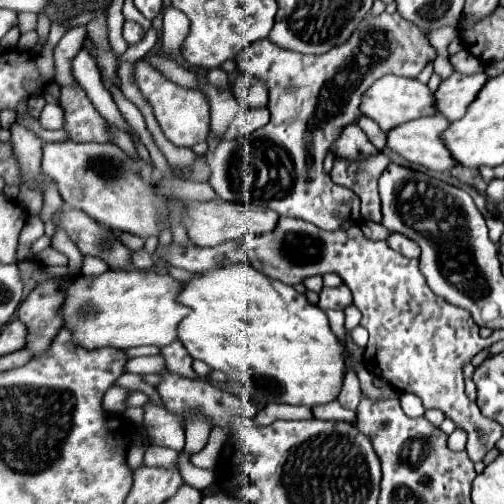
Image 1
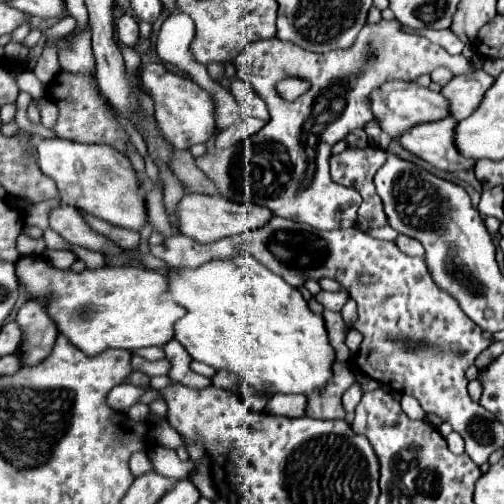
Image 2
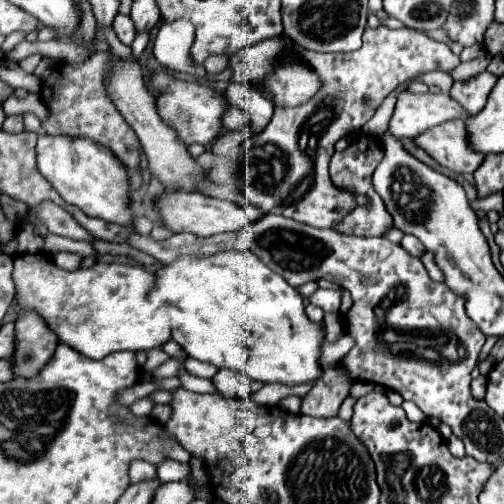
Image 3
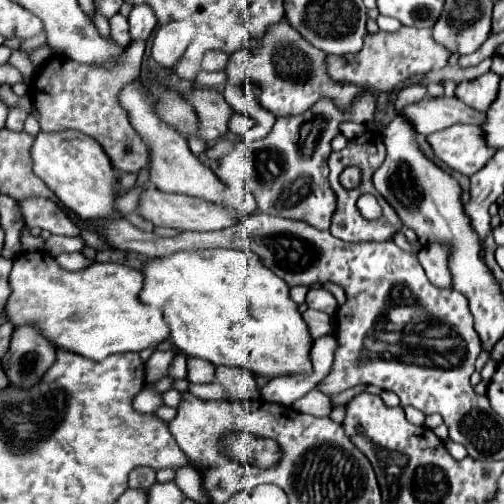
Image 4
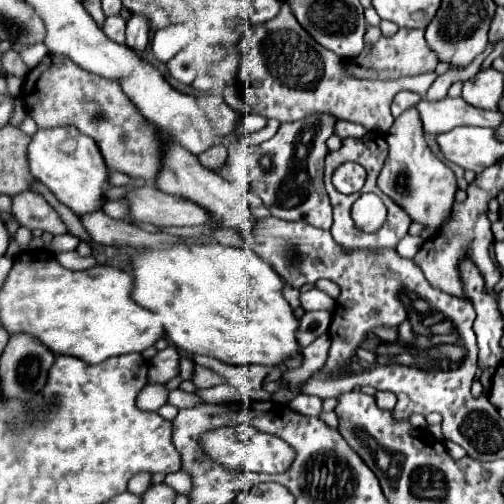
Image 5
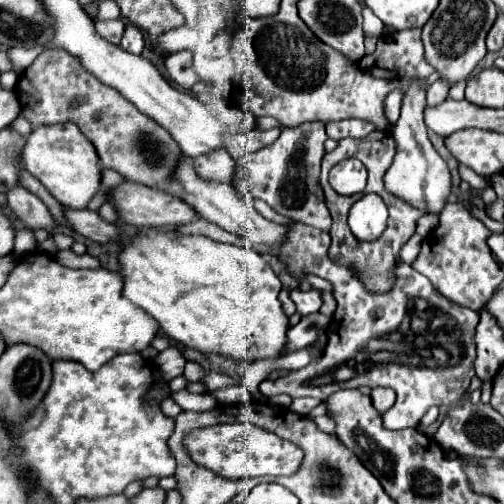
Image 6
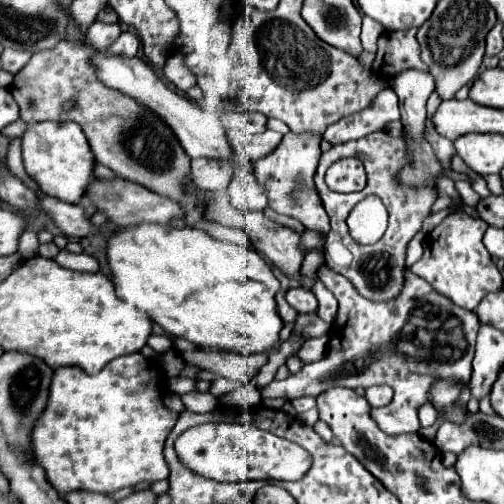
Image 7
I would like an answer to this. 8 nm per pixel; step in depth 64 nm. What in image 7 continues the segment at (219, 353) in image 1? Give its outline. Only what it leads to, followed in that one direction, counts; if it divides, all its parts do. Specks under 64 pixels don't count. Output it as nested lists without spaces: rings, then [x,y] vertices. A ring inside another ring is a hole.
[[[138,224],[138,226],[126,228],[118,234],[114,234],[108,240],[108,262],[112,268],[112,280],[116,284],[116,294],[122,300],[132,302],[140,310],[144,310],[150,316],[150,320],[160,324],[164,328],[164,332],[172,338],[184,338],[184,340],[192,342],[194,346],[206,348],[206,350],[226,350],[226,352],[238,352],[238,354],[268,354],[280,342],[280,330],[282,330],[284,322],[278,314],[278,304],[274,300],[276,292],[280,290],[280,282],[276,280],[276,276],[272,274],[272,268],[266,264],[266,260],[256,250],[228,244],[228,242],[218,242],[218,240],[210,238],[206,232],[194,230],[194,228],[172,228],[168,224],[158,224],[158,226],[156,224]]]

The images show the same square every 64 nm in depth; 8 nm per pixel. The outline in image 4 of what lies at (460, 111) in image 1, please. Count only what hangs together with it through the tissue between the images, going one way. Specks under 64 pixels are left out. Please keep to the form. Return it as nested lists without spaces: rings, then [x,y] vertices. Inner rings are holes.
[[[486,72],[474,80],[460,82],[456,88],[456,98],[478,112],[486,112],[488,106],[492,104],[492,100],[496,98],[498,82],[500,82],[498,74]]]

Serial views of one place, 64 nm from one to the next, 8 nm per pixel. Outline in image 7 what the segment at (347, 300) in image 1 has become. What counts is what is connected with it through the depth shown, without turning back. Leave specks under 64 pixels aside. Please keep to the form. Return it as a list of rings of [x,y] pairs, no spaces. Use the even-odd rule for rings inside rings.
[[[296,286],[296,288],[290,288],[286,292],[286,300],[292,308],[296,308],[298,314],[310,314],[310,312],[316,312],[318,310],[318,300],[316,296],[312,294],[312,290],[306,290],[302,286]]]

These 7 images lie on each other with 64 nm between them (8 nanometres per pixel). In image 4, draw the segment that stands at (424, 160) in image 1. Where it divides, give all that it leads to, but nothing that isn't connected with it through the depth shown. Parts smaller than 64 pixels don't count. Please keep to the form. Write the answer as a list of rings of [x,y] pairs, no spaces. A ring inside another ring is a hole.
[[[454,124],[450,128],[426,136],[426,140],[442,162],[446,162],[452,170],[462,172],[466,176],[478,172],[494,154],[484,144],[480,128],[470,124]]]

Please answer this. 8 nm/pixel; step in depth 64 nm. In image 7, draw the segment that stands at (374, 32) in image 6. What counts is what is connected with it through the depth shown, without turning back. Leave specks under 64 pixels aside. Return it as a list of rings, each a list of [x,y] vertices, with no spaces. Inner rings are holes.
[[[364,14],[364,22],[362,22],[362,46],[364,46],[364,50],[376,52],[376,40],[380,38],[382,32],[384,32],[384,26],[380,22],[376,22],[374,18]]]

